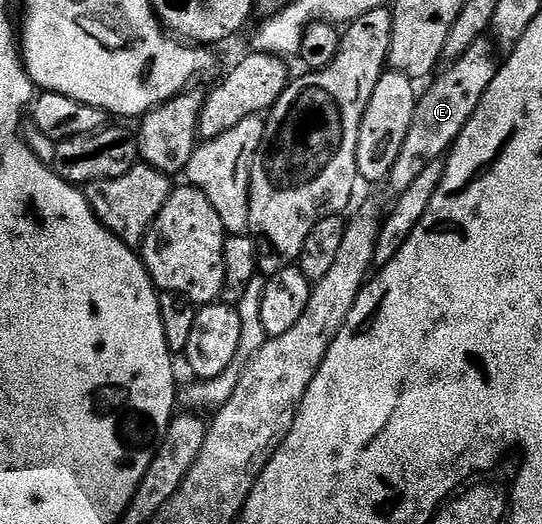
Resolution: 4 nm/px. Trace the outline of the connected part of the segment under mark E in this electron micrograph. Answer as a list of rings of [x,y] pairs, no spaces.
[[[492,39],[477,40],[475,46],[467,50],[467,54],[452,61],[446,67],[449,69],[445,73],[442,71],[432,81],[434,84],[418,98],[417,105],[413,108],[413,117],[409,120],[409,129],[405,132],[405,141],[402,144],[400,141],[393,164],[389,167],[387,185],[389,184],[393,194],[407,190],[407,186],[411,186],[411,182],[415,182],[419,174],[423,174],[426,166],[442,159],[467,126],[471,114],[479,110],[479,102],[483,102],[483,94],[487,94],[487,86],[491,86],[499,67],[498,60],[493,58],[493,48],[495,49],[495,44]]]

